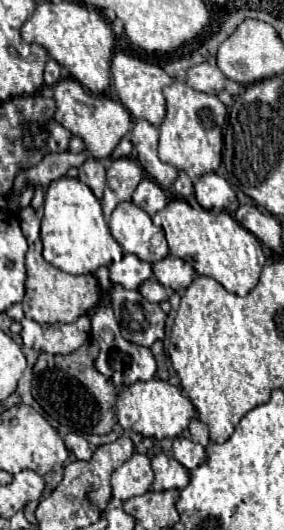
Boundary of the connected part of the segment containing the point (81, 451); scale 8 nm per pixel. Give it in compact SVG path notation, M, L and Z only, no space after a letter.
M69 433L69 435L65 437L65 445L67 445L67 449L73 453L70 454L68 463L76 461L75 457L77 457L77 459L83 459L83 461L89 461L91 455L93 455L89 443L87 443L83 437L75 435L75 433Z

